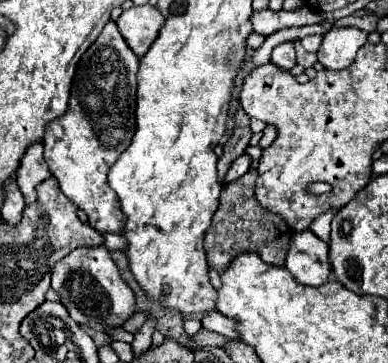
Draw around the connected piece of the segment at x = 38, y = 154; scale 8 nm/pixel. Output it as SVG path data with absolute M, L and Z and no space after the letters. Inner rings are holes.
M33 143L33 147L29 145L25 155L21 157L19 169L17 169L17 183L21 193L25 195L27 205L33 203L35 199L35 185L49 179L53 173L47 167L45 159L43 159L43 143Z

